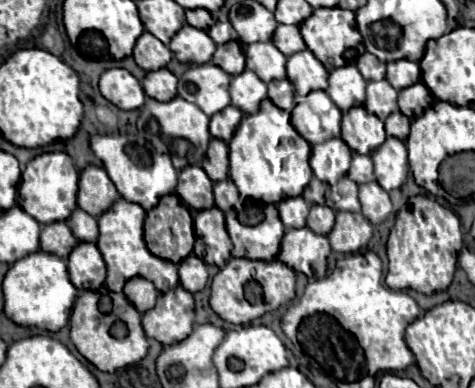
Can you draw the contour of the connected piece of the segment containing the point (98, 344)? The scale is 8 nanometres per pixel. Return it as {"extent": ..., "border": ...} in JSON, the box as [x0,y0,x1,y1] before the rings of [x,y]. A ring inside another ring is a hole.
{"extent":[70,292,148,372],"border":[[[80,292],[74,308],[72,308],[72,316],[70,316],[70,338],[74,342],[74,346],[78,348],[78,352],[92,362],[98,370],[104,372],[114,372],[120,370],[124,366],[136,364],[140,362],[146,352],[148,352],[148,338],[142,330],[140,324],[140,314],[132,308],[132,318],[128,324],[128,332],[122,338],[114,338],[110,334],[110,326],[114,324],[114,316],[112,314],[102,314],[98,308],[100,302],[100,294],[98,292]]]}

